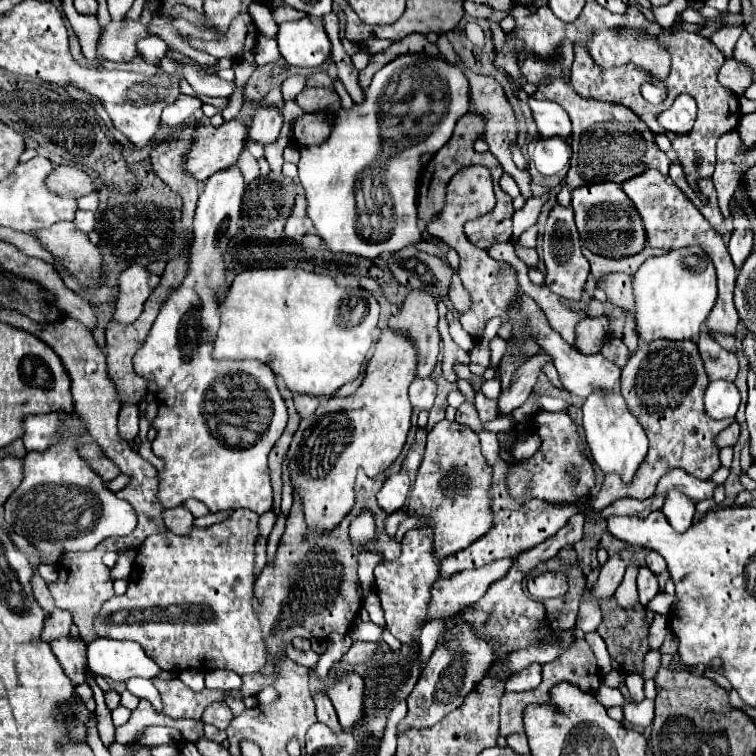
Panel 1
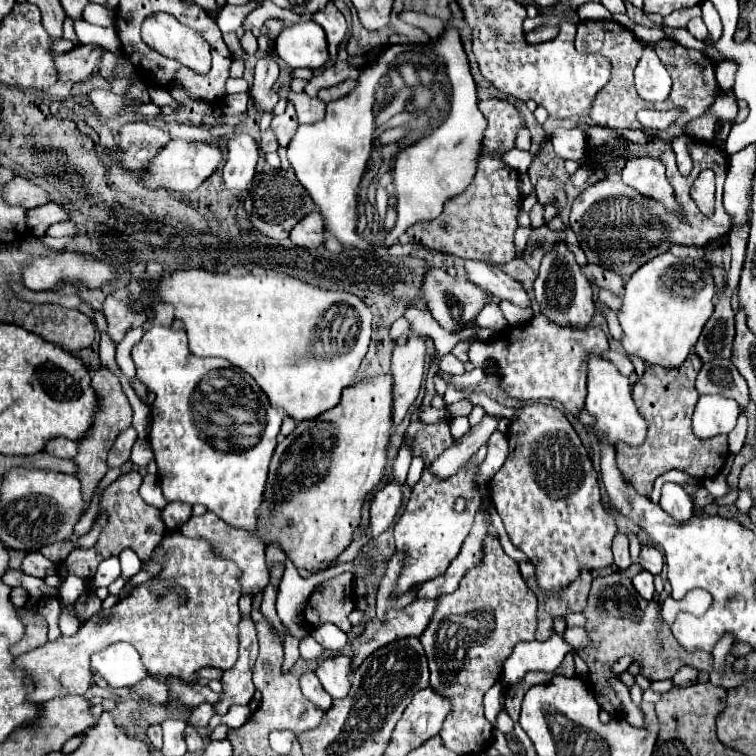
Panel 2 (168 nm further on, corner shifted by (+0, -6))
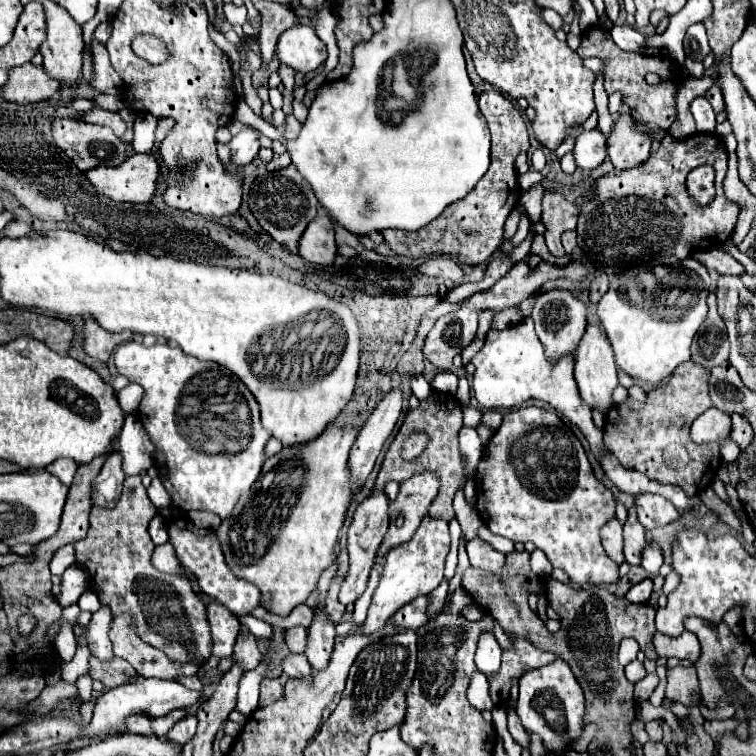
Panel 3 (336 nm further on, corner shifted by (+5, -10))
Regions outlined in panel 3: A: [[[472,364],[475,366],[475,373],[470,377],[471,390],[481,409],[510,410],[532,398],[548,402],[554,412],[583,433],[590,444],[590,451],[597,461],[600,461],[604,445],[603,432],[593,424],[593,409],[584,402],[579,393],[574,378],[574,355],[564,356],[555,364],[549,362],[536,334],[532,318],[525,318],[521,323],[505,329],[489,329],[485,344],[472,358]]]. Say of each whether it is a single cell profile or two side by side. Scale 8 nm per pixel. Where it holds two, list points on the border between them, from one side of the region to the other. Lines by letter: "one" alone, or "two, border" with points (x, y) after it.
A: one

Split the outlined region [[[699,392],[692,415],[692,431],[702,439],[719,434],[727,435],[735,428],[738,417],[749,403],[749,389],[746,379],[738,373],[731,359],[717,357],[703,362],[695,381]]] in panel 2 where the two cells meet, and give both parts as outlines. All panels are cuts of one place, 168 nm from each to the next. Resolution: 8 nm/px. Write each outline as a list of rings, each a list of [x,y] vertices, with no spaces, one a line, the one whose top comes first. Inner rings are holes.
[[[717,357],[703,362],[695,381],[699,395],[719,395],[738,402],[741,409],[749,403],[746,379],[738,373],[731,359]]]
[[[699,395],[692,415],[692,431],[702,439],[727,435],[743,413],[738,402],[719,395]]]

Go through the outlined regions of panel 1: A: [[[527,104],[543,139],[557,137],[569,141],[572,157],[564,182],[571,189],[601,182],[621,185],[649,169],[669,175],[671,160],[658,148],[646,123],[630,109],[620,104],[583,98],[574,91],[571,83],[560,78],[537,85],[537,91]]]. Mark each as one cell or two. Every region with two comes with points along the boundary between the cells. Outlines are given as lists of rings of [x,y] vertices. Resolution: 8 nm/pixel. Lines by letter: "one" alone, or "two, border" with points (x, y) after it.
A: two, border (533, 97), (540, 100), (555, 101), (563, 109), (571, 125), (569, 140)

